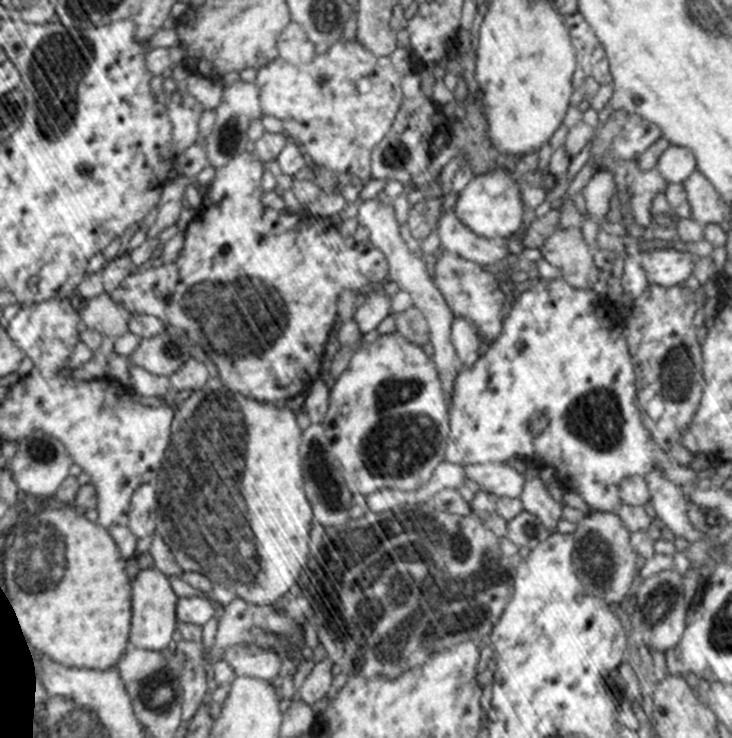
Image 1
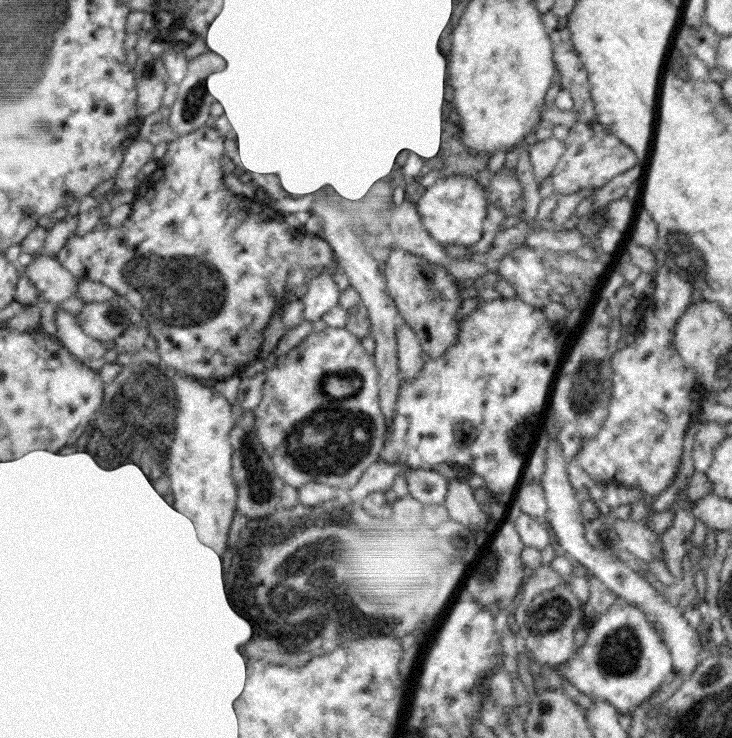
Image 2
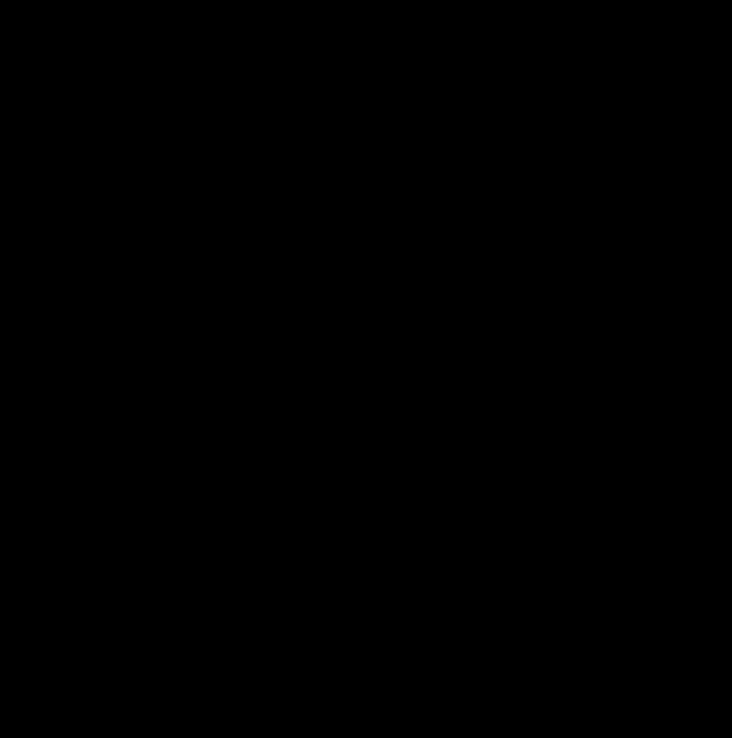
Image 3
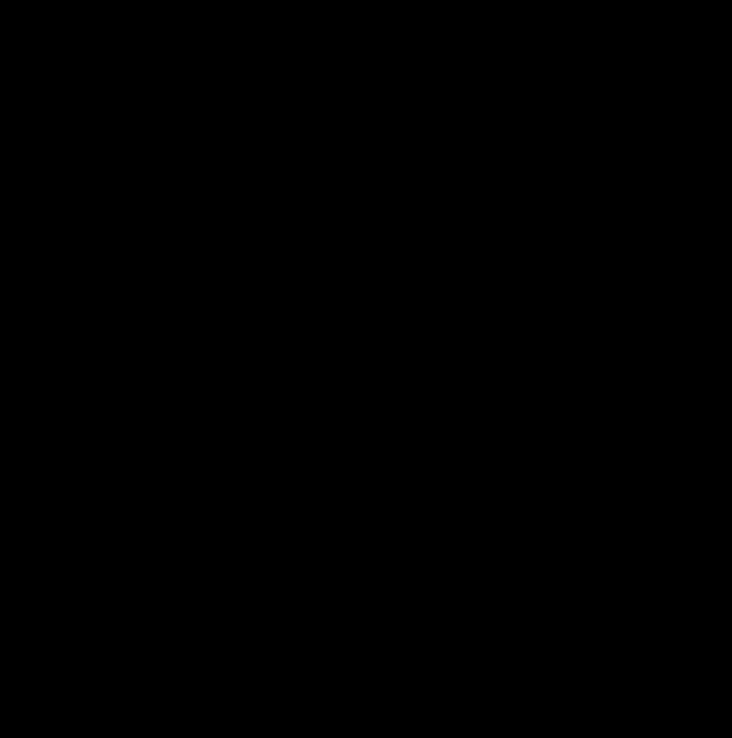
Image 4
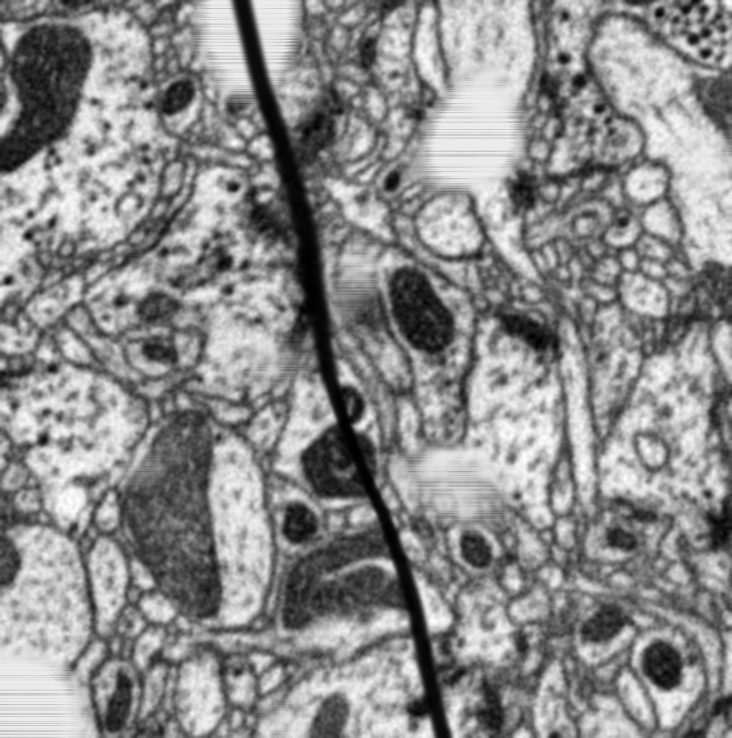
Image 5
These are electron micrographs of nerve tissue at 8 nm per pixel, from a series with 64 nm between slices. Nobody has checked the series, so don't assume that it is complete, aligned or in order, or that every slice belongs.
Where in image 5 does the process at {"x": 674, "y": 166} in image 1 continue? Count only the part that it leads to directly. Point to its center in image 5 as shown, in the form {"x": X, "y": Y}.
{"x": 646, "y": 183}

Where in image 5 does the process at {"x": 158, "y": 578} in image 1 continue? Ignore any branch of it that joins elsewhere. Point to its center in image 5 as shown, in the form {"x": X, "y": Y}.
{"x": 109, "y": 570}

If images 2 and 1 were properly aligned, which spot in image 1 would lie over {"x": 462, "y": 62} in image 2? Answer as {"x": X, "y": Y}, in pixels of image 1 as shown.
{"x": 491, "y": 56}

